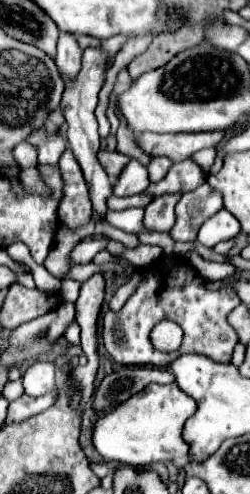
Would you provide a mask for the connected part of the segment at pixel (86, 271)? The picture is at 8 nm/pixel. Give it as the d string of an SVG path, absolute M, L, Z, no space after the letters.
M93 262L87 263L85 265L75 265L71 268L70 273L73 275L80 275L80 282L87 280L96 272L102 271L101 265L96 265Z

